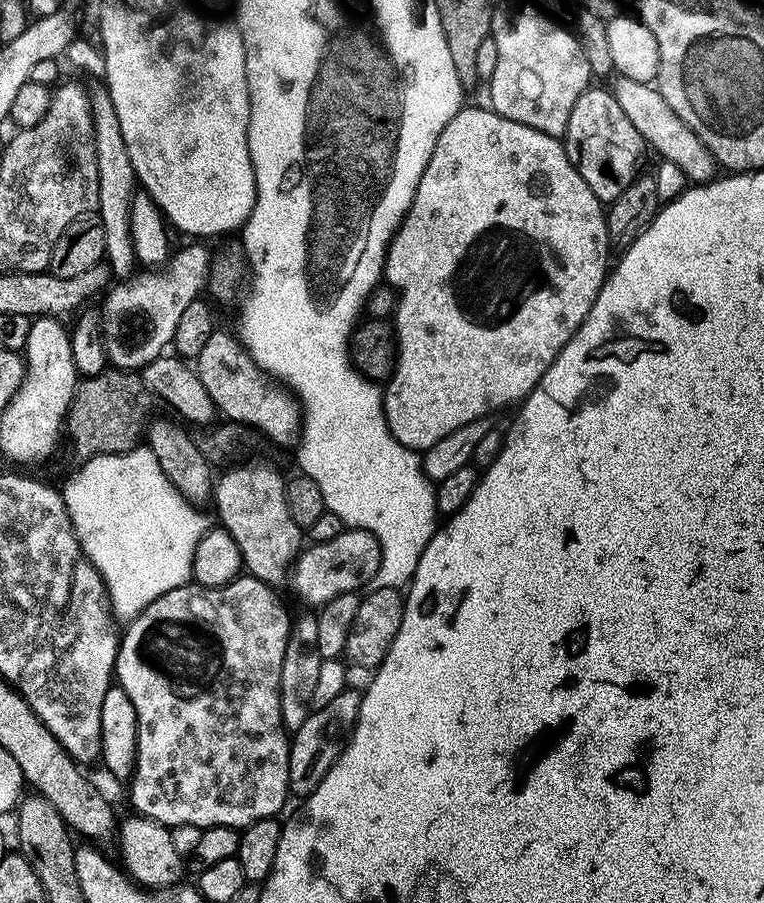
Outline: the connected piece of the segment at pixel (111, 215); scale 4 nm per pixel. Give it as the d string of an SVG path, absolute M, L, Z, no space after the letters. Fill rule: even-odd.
M107 87L92 88L92 125L94 126L94 150L98 162L98 215L104 233L106 246L104 260L112 270L113 277L128 278L137 271L138 261L134 252L134 242L130 234L130 206L138 188L134 166L130 154L126 154L126 142L122 142L122 126L118 126L118 114L114 114L114 102ZM120 276L120 277L119 277Z

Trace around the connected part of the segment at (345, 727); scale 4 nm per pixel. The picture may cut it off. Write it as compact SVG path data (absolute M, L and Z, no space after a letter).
M345 690L338 694L338 698L326 702L326 706L313 708L312 713L298 726L298 730L291 733L288 753L290 754L290 774L288 775L288 790L293 797L303 798L311 794L326 778L330 766L340 757L340 749L348 743L348 737L351 736L356 719L360 713L359 691Z

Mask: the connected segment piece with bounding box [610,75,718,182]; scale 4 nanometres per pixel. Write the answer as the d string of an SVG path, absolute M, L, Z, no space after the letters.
M617 75L615 79L610 84L612 97L618 102L618 106L622 106L622 114L630 118L634 130L638 130L645 145L651 151L653 148L660 160L674 162L674 166L683 170L689 182L707 182L717 175L717 163L710 150L700 141L698 134L694 134L694 130L690 130L690 126L686 126L686 122L682 122L682 118L678 118L674 110L670 110L659 88L646 82L634 82L634 78L621 75Z

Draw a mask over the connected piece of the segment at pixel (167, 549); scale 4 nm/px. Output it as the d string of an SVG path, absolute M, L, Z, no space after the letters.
M137 446L131 452L117 456L93 456L83 461L80 469L62 488L64 506L68 509L76 536L80 539L80 548L88 561L100 571L100 577L108 587L108 603L121 621L130 622L139 612L146 610L162 594L180 588L192 580L192 559L198 542L210 523L188 503L186 497L162 474L158 458L147 447Z

